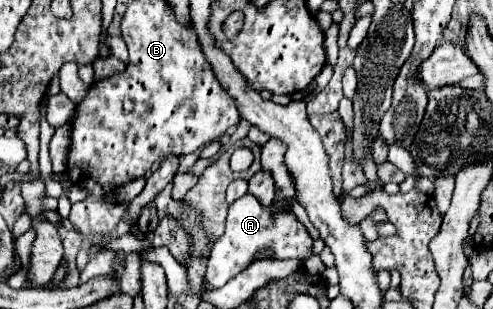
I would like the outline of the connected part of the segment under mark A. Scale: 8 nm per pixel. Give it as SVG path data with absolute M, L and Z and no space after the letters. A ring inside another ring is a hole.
M245 194L237 202L229 206L229 216L227 216L227 228L225 234L215 242L215 248L211 250L207 270L205 270L205 286L201 288L203 292L217 290L225 286L233 276L237 276L241 270L245 270L251 262L255 252L261 248L273 248L277 258L309 258L311 254L311 244L313 238L305 230L301 222L293 214L287 212L277 212L275 208L263 208L251 194Z

